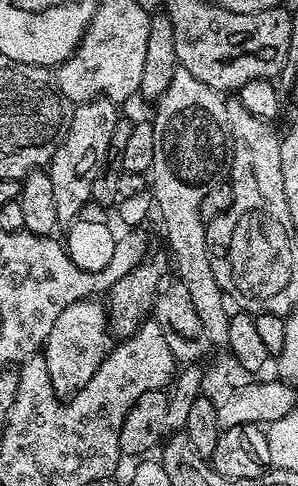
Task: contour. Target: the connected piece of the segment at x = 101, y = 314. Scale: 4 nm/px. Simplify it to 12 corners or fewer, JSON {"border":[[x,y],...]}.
{"border":[[86,298],[55,318],[43,367],[77,392],[107,355],[107,308]]}

